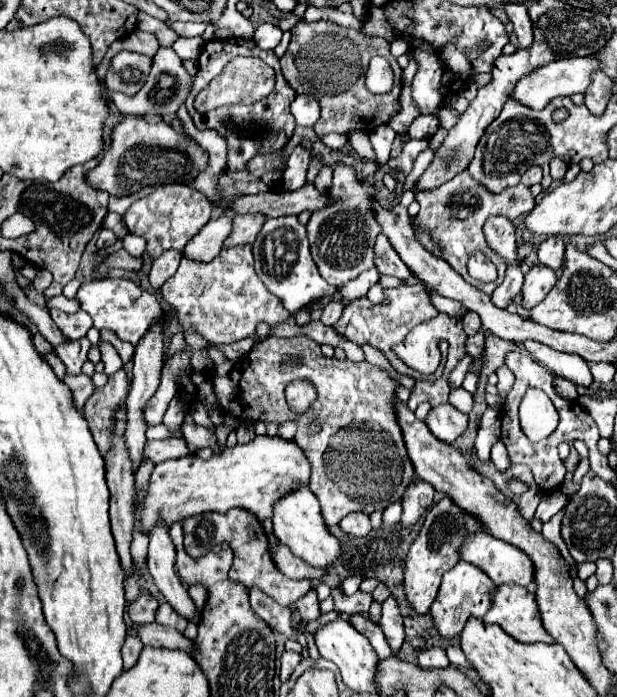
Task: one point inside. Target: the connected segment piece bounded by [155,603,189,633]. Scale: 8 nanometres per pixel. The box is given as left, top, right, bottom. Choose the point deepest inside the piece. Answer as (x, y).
(165, 615)

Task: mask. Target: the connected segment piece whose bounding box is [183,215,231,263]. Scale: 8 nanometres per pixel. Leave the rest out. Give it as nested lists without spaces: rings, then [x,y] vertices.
[[[217,217],[211,219],[187,245],[183,255],[189,257],[191,261],[213,261],[219,253],[221,253],[221,241],[225,241],[225,237],[229,237],[229,225],[231,219],[225,217]]]

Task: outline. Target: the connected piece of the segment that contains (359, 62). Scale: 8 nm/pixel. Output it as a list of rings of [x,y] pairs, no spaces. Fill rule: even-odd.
[[[299,21],[293,27],[293,39],[289,43],[287,53],[281,57],[281,71],[287,81],[287,85],[299,93],[299,95],[311,95],[321,105],[321,117],[315,123],[315,133],[321,137],[323,133],[347,133],[363,131],[373,133],[379,125],[387,125],[393,115],[399,113],[401,103],[401,67],[397,65],[395,57],[389,53],[389,41],[383,37],[371,37],[355,29],[339,27],[333,21]],[[345,49],[355,49],[357,53],[351,53]],[[373,55],[381,55],[389,61],[393,73],[395,73],[395,85],[393,91],[387,95],[375,95],[365,87],[365,71]]]

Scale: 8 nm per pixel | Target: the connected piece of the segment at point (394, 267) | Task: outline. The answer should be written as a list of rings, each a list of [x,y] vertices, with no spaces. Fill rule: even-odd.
[[[379,233],[377,241],[375,241],[375,269],[381,275],[393,275],[397,279],[413,277],[411,271],[407,269],[407,265],[399,259],[397,251],[393,249],[393,245],[389,243],[389,239],[383,233]]]

